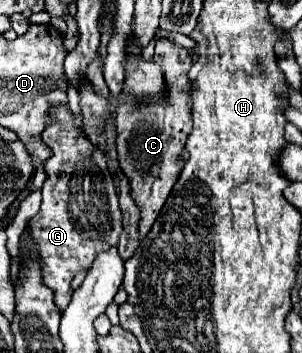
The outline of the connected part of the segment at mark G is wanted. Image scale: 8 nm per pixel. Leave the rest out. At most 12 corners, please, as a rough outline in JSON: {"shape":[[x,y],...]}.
{"shape":[[52,108],[30,220],[60,314],[70,282],[118,244],[106,156]]}

